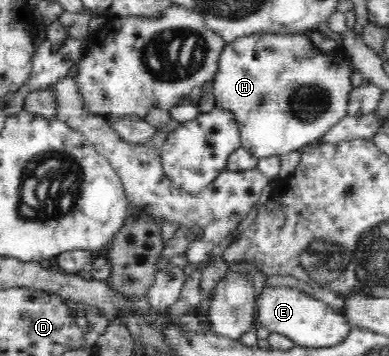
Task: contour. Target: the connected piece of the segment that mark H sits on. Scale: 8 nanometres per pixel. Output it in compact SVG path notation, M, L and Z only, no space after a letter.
M307 32L304 33L257 33L253 36L247 36L244 39L239 39L233 44L227 44L225 52L221 54L219 61L219 70L216 74L216 79L213 81L213 94L216 98L216 108L223 112L229 112L234 115L237 120L237 125L240 128L241 144L245 151L253 155L253 158L260 161L269 157L279 157L289 152L303 150L305 147L323 142L324 134L327 134L333 126L339 124L345 116L349 116L349 101L352 95L353 85L352 76L353 63L351 59L345 56L345 62L339 62L335 58L331 58L331 53L323 54L319 51L316 44L307 37Z

